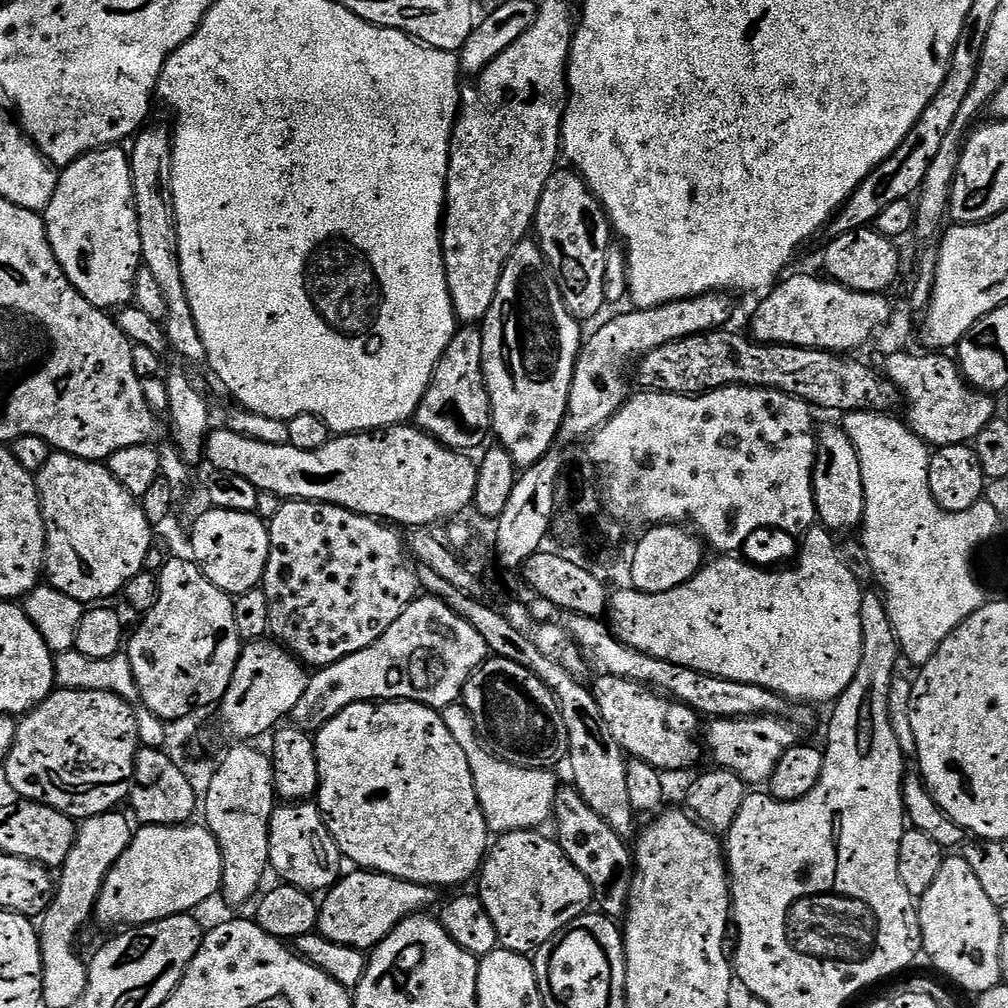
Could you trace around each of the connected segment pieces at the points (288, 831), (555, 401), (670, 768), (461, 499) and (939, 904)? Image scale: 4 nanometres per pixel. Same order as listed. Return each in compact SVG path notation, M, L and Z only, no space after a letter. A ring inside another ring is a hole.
M281 803L272 812L268 833L270 834L268 863L271 871L273 873L276 871L283 883L303 892L323 894L340 879L342 875L340 848L326 826L319 803Z
M525 238L520 241L520 245L516 247L514 254L510 254L510 258L502 270L502 278L498 282L498 290L494 294L494 302L482 321L482 366L484 367L484 385L488 388L488 397L492 407L492 432L494 436L500 439L497 440L499 447L508 451L510 458L516 464L517 469L520 470L534 466L555 442L560 424L564 420L564 415L567 414L567 402L571 390L572 375L575 373L576 361L581 354L582 337L580 338L580 328L582 328L582 324L581 321L575 320L570 314L570 310L564 304L560 290L561 287L552 269L549 268L539 244L536 243L535 239Z
M607 674L597 675L596 681L591 681L592 696L598 702L598 706L602 710L602 718L606 722L606 726L610 726L610 734L614 734L614 742L618 742L618 746L633 760L641 760L650 766L660 769L661 773L680 772L683 768L692 768L700 760L700 752L702 756L702 723L701 717L690 706L686 706L682 702L672 700L669 696L661 696L659 692L648 688L645 684L640 684L637 680L627 680L626 678L618 678L617 676L609 676Z
M405 422L397 424L393 427L383 430L373 430L371 432L358 432L355 434L340 434L335 438L329 438L322 446L318 446L316 450L298 450L290 443L285 444L267 444L264 441L255 440L254 437L243 436L240 433L234 433L231 429L220 426L220 429L209 431L206 439L206 460L212 468L218 470L230 470L230 474L238 474L242 478L246 478L246 482L250 482L260 491L261 494L268 492L272 496L284 496L285 501L289 500L314 500L318 504L336 504L339 508L345 508L351 512L356 512L359 516L370 516L379 518L384 522L391 522L393 525L407 526L408 528L422 528L425 526L436 526L439 520L443 522L451 521L464 507L469 507L474 498L474 490L478 482L478 474L476 469L478 467L475 459L471 455L456 452L452 448L447 448L444 444L439 444L433 436L427 436L422 429L413 426L411 423Z
M952 855L944 859L930 888L918 900L922 952L932 959L941 977L949 976L958 987L978 994L1001 983L998 946L1006 930L1000 921L999 907L990 902L974 870L970 870L963 855Z

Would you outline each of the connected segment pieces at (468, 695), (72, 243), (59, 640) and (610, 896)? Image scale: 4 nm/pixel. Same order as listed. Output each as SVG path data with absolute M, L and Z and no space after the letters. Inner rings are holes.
M503 658L485 660L464 683L462 703L472 717L477 736L501 760L520 768L545 770L565 763L568 735L566 722L562 722L562 714L558 710L556 695L518 662Z
M120 146L96 148L68 165L59 173L57 188L42 212L48 241L66 278L86 302L105 310L119 310L132 304L134 278L142 266L142 242L138 239L138 218L132 197L132 161L122 149Z
M40 584L25 597L24 609L32 624L42 634L48 648L58 654L55 657L55 674L56 684L59 687L110 692L129 702L139 699L137 684L134 682L133 671L130 670L125 653L121 652L108 659L88 659L80 652L72 650L75 647L78 624L85 613L80 601L62 594L52 585ZM68 649L69 652L64 652ZM60 652L64 653L60 655Z
M574 786L557 787L556 801L552 807L558 843L563 852L578 866L582 878L590 882L595 907L609 918L623 917L628 906L628 891L632 888L634 856L626 845L625 837L614 834L610 826L578 794ZM560 835L560 836L559 836Z

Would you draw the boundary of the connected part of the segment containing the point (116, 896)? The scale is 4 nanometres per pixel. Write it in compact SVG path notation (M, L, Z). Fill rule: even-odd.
M189 822L186 824L145 824L137 827L132 833L132 841L130 846L126 846L126 850L122 854L122 858L118 858L118 862L114 862L114 866L106 874L104 885L100 888L100 897L96 903L94 913L95 919L101 920L104 924L124 924L120 926L135 926L138 924L149 924L150 922L158 922L162 918L170 918L171 916L182 916L191 913L192 908L199 906L203 900L208 900L212 895L221 891L220 883L222 882L222 854L218 850L218 842L214 838L214 834L200 822Z

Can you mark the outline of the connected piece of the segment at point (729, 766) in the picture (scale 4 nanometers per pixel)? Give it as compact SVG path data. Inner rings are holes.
M742 716L737 720L713 719L706 728L706 752L712 755L711 763L725 768L749 786L763 785L770 778L778 758L786 754L798 742L796 732L787 724L787 719L775 716Z

